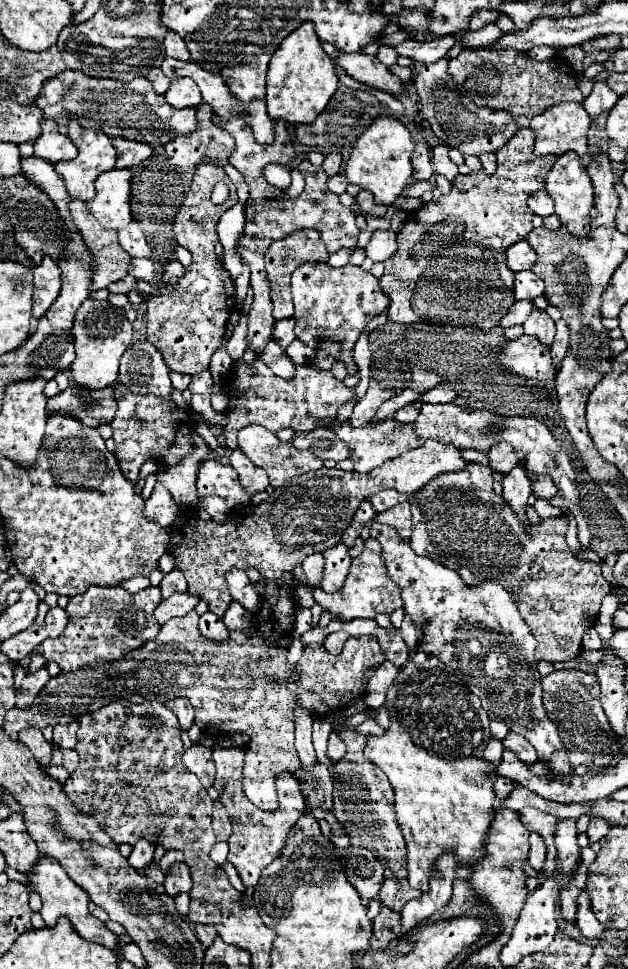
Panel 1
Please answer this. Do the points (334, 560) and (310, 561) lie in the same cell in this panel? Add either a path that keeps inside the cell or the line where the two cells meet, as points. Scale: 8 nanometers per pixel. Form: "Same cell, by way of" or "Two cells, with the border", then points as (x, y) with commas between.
Two cells, with the border (319, 588), (324, 578), (325, 559), (323, 553)

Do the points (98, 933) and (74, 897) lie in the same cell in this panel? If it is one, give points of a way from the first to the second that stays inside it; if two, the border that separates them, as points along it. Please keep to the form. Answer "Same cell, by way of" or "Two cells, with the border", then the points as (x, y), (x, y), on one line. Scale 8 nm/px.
Same cell, by way of (79, 916)

